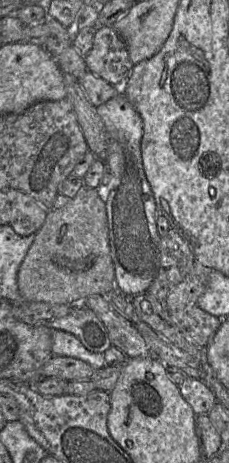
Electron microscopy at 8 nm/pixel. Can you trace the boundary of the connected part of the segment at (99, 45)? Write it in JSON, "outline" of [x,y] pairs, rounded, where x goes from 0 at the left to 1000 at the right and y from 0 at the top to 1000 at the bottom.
{"outline":[[[489,56],[410,63],[406,99],[371,136],[397,158],[528,192],[585,143],[546,91]]]}

